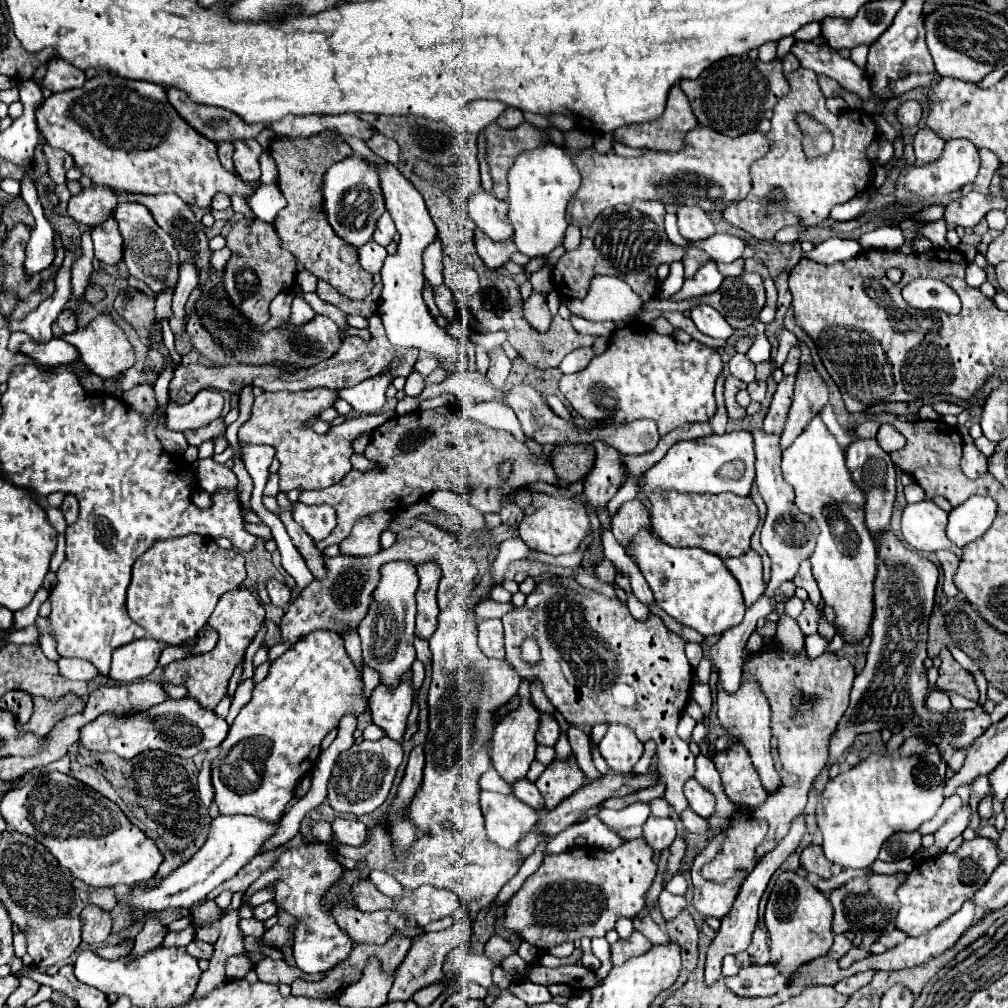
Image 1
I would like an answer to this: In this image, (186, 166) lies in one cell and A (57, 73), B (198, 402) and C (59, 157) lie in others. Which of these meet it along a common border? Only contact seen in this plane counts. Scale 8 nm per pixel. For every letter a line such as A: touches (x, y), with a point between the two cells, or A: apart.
A: touches (70, 88)
B: apart
C: touches (62, 150)

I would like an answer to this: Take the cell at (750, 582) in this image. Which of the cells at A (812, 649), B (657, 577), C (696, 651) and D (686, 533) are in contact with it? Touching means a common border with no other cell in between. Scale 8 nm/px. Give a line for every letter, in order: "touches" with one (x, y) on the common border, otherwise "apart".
A: apart
B: touches (737, 582)
C: apart
D: touches (737, 555)

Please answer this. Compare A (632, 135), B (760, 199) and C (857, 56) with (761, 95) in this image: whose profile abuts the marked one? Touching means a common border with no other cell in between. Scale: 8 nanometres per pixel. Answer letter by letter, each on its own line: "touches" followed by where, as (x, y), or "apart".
A: touches (689, 102)
B: touches (785, 93)
C: apart

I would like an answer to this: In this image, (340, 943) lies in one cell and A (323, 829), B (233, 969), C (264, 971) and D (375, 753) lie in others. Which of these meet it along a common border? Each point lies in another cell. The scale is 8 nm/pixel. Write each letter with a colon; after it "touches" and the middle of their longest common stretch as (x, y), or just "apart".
A: touches (330, 838)
B: apart
C: touches (309, 973)
D: touches (347, 815)

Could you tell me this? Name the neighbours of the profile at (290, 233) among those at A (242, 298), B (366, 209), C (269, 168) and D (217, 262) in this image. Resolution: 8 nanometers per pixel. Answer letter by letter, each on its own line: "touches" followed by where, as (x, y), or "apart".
A: touches (293, 255)
B: touches (323, 206)
C: touches (275, 164)
D: apart

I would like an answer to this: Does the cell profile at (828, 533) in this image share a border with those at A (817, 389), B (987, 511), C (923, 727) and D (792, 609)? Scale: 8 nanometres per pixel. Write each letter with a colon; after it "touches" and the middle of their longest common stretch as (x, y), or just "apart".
A: touches (800, 432)
B: apart
C: touches (873, 581)
D: apart

